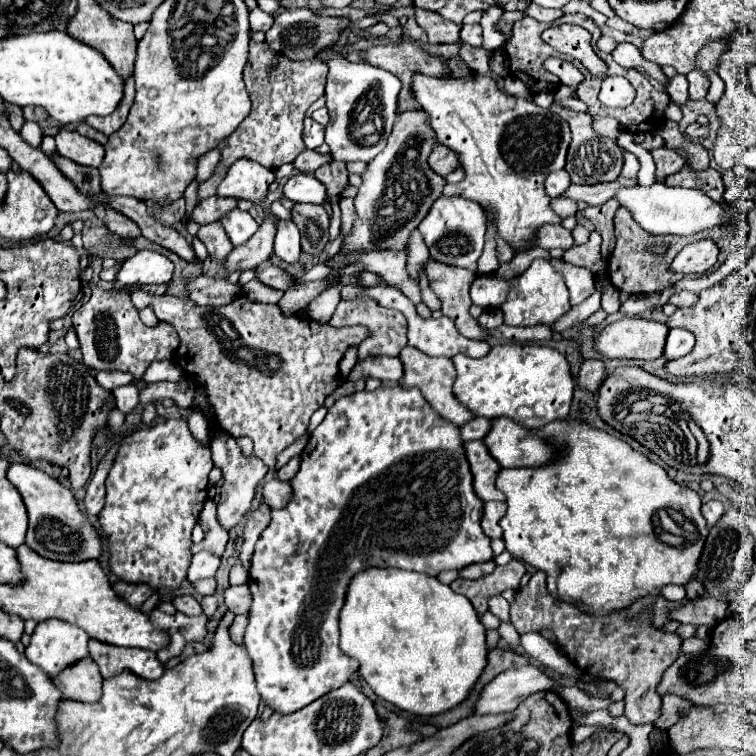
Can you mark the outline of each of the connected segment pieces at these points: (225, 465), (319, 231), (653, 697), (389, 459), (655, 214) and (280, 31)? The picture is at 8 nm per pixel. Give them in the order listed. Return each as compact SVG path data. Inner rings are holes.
M214 432L212 434L212 460L216 466L222 468L222 478L224 478L224 484L220 486L220 500L218 500L218 522L224 530L232 530L242 518L244 514L250 510L250 502L254 498L254 488L256 484L264 478L264 474L268 472L268 466L264 462L260 462L256 456L250 456L250 458L244 458L236 440L226 434L226 432Z
M296 204L292 210L292 218L302 234L302 250L312 256L322 254L328 244L328 238L330 238L328 236L330 218L328 218L324 206Z
M538 570L530 578L530 582L516 592L514 602L510 604L510 622L514 624L518 634L524 634L526 630L550 628L576 668L594 678L612 680L626 690L624 714L632 724L652 724L660 716L662 704L656 686L664 670L678 658L682 644L680 636L662 632L650 624L650 606L654 600L656 596L640 598L628 610L614 612L604 618L588 616L574 604L556 604L556 600L548 600L546 574Z
M400 384L396 386L380 386L374 392L362 390L354 392L350 396L342 396L334 402L334 406L328 410L322 424L310 434L310 440L300 454L300 470L290 480L292 484L292 498L290 502L280 508L272 510L272 520L268 528L262 532L260 540L256 542L256 550L252 554L250 564L250 592L252 592L252 608L248 614L248 626L244 636L244 646L248 650L248 656L252 660L252 670L256 676L258 692L266 706L274 708L280 714L296 712L310 702L318 700L320 696L328 694L330 690L340 688L344 682L350 680L350 676L358 670L358 660L346 656L338 646L338 616L340 608L344 606L344 596L348 590L348 580L356 576L356 572L362 572L364 568L402 568L402 570L416 570L424 572L428 576L438 576L442 570L462 570L470 564L482 564L494 558L490 538L484 536L480 528L484 502L476 496L472 486L472 472L470 464L464 452L464 442L460 438L460 428L452 422L444 420L420 394L416 388L404 388Z
M656 182L648 188L634 186L634 188L620 188L616 200L626 206L634 220L650 234L674 234L674 236L692 236L714 226L728 226L728 224L742 224L746 220L746 212L752 210L752 196L744 192L734 202L714 202L704 192L690 190L690 188L672 188L664 182Z
M284 10L280 16L274 18L272 28L266 32L266 42L272 50L288 56L290 60L306 60L314 58L320 50L332 46L342 28L346 28L348 20L346 18L322 18L316 16L312 10Z

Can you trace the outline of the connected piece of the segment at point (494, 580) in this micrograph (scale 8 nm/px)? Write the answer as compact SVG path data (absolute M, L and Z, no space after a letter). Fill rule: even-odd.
M510 560L506 566L496 566L496 570L488 576L482 576L478 580L464 580L458 578L454 580L450 586L464 594L472 606L476 608L476 612L482 616L488 610L488 598L502 594L506 588L518 590L520 586L520 578L524 576L526 568L520 560Z

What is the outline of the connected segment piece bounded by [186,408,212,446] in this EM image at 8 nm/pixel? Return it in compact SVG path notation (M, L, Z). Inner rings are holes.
M194 408L192 414L186 418L186 422L188 422L188 428L190 428L192 436L200 444L208 446L208 428L212 428L212 420L208 420L208 416L204 416L204 412L200 412L200 410Z

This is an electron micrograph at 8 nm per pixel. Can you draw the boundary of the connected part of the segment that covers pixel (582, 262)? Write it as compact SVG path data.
M594 230L590 232L590 238L586 244L566 250L562 258L574 266L586 266L586 268L592 268L594 272L600 272L606 268L606 260L600 258L600 244L602 244L602 236Z

